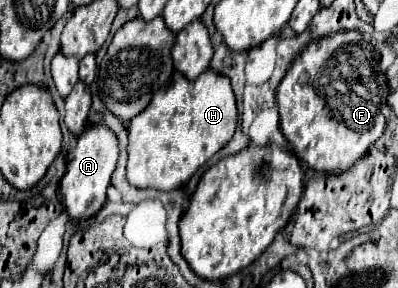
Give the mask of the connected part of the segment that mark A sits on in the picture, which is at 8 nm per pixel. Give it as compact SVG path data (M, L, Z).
M103 124L87 126L87 130L79 136L75 148L67 154L67 172L61 178L61 198L69 218L85 220L95 216L107 200L107 188L111 182L111 174L115 170L119 156L117 136Z

